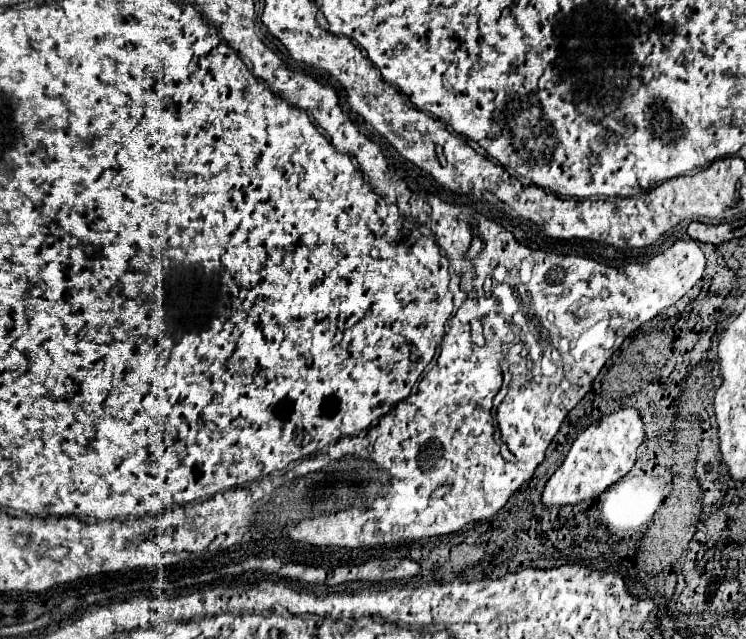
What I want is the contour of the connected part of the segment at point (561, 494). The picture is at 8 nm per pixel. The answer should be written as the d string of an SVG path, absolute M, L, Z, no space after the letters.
M634 407L618 409L606 415L602 421L590 425L584 433L576 437L564 463L556 469L556 473L546 483L542 493L542 503L568 505L568 503L580 503L598 497L602 491L606 491L606 487L622 479L634 467L638 457L636 451L644 443L644 439L646 439L644 423Z

